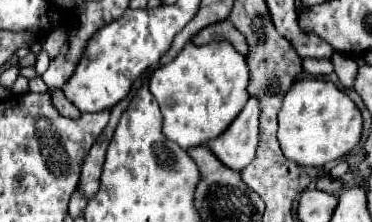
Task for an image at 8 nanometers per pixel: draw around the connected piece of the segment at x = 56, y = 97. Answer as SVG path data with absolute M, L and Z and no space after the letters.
M51 89L49 95L51 95L51 103L53 103L53 107L59 111L59 115L69 117L69 119L79 119L81 113L65 99L65 95L61 89Z

